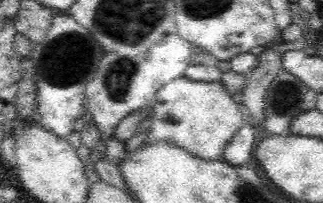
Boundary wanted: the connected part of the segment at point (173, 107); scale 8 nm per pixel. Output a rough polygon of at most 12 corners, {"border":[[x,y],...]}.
{"border":[[221,81],[158,91],[143,144],[218,161],[244,122]]}

